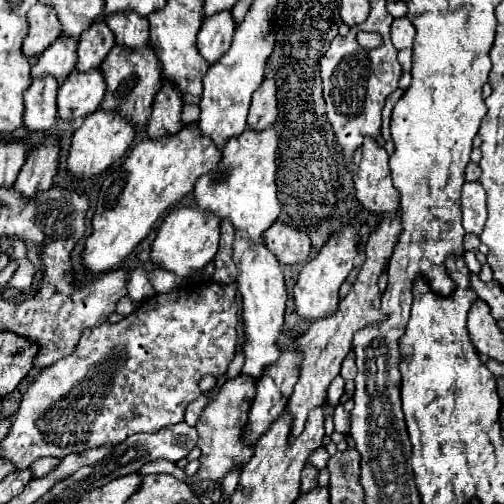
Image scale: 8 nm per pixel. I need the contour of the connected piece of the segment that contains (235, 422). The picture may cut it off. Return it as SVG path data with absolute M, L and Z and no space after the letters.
M239 374L237 378L227 380L221 386L219 396L213 402L209 402L207 408L201 412L197 422L197 432L199 432L197 446L201 448L197 478L221 480L233 466L243 466L253 456L253 448L241 442L243 426L247 424L247 412L253 398L255 398L255 380Z

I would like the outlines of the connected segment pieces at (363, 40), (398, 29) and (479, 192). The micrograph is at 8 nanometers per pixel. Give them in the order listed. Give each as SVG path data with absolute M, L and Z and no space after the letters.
M359 31L357 41L361 46L372 49L382 44L382 37L377 33Z
M395 18L391 24L391 40L395 48L411 48L415 38L415 26L407 18Z
M465 182L461 208L465 232L481 234L487 220L487 194L483 192L483 186L479 182Z

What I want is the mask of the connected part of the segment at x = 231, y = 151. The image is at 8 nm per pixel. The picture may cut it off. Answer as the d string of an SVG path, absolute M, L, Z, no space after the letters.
M269 126L263 132L245 130L241 136L231 138L223 148L223 158L215 170L201 176L193 190L193 200L203 212L215 214L219 220L231 220L235 230L247 232L253 242L259 242L263 232L277 220L279 216L279 200L275 186L275 152L277 152L277 132L275 126Z

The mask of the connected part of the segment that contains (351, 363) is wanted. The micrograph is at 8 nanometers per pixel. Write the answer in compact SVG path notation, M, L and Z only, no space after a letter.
M349 352L349 354L347 354L347 358L343 360L341 376L343 376L345 380L353 380L353 378L355 378L355 374L357 374L357 368L355 368L355 354L353 354L353 352Z

